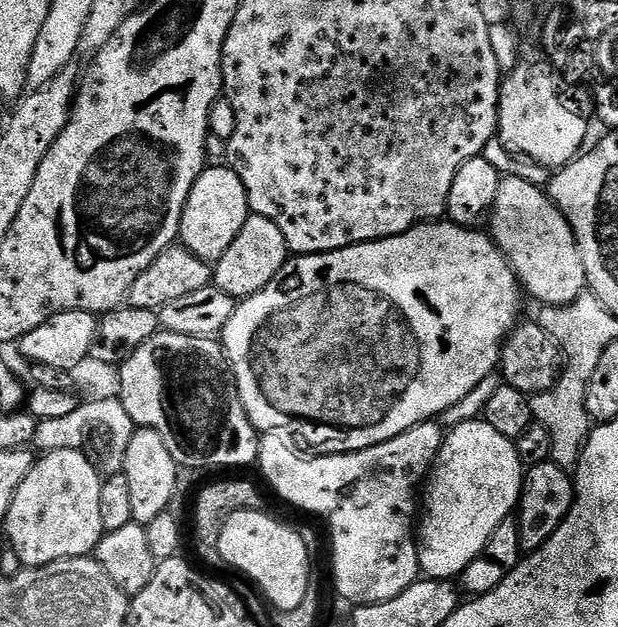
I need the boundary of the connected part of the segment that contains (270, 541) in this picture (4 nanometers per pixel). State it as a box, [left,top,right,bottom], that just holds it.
[216,510,314,611]

